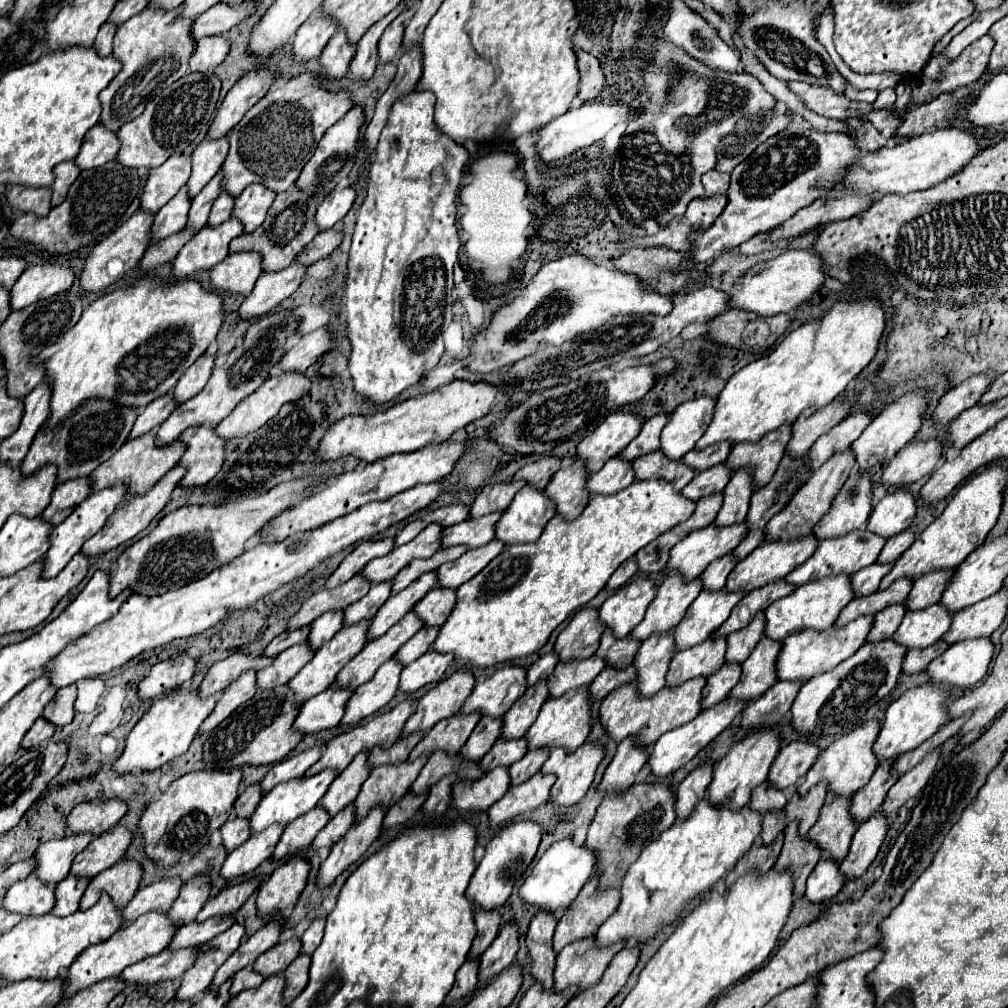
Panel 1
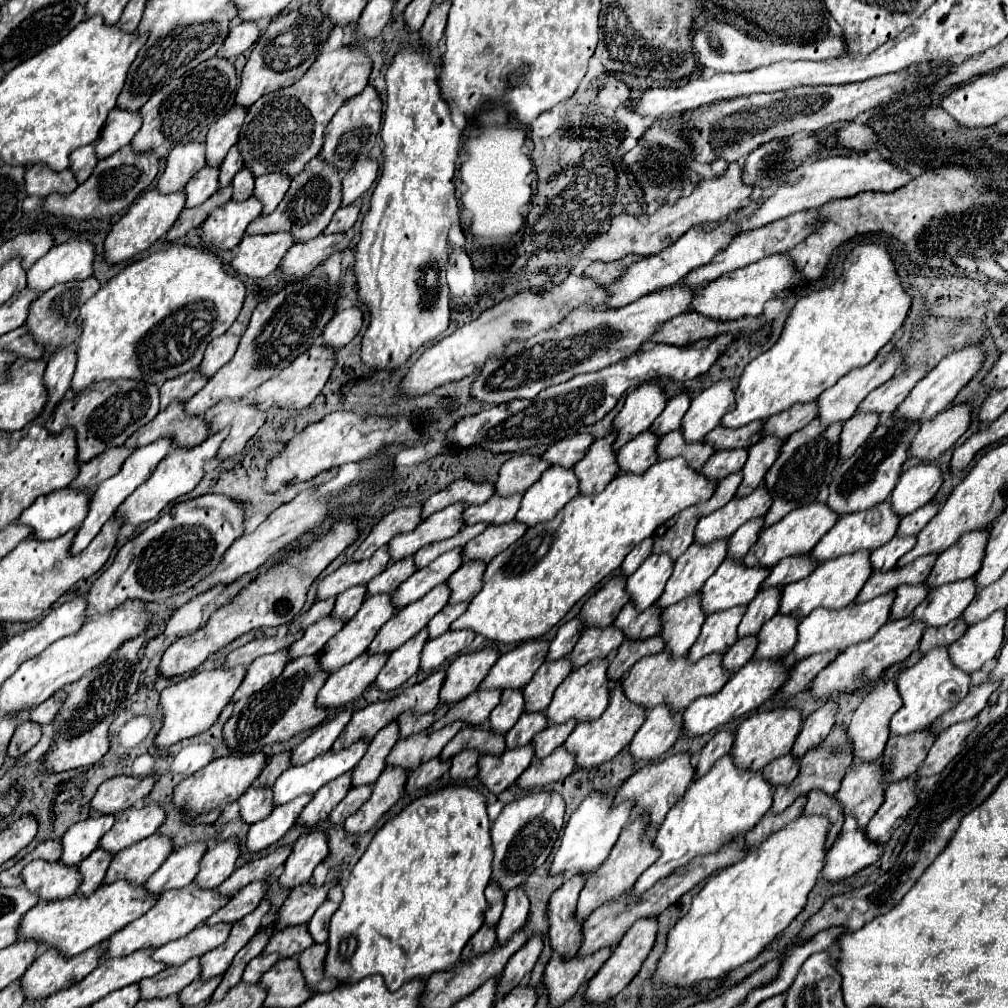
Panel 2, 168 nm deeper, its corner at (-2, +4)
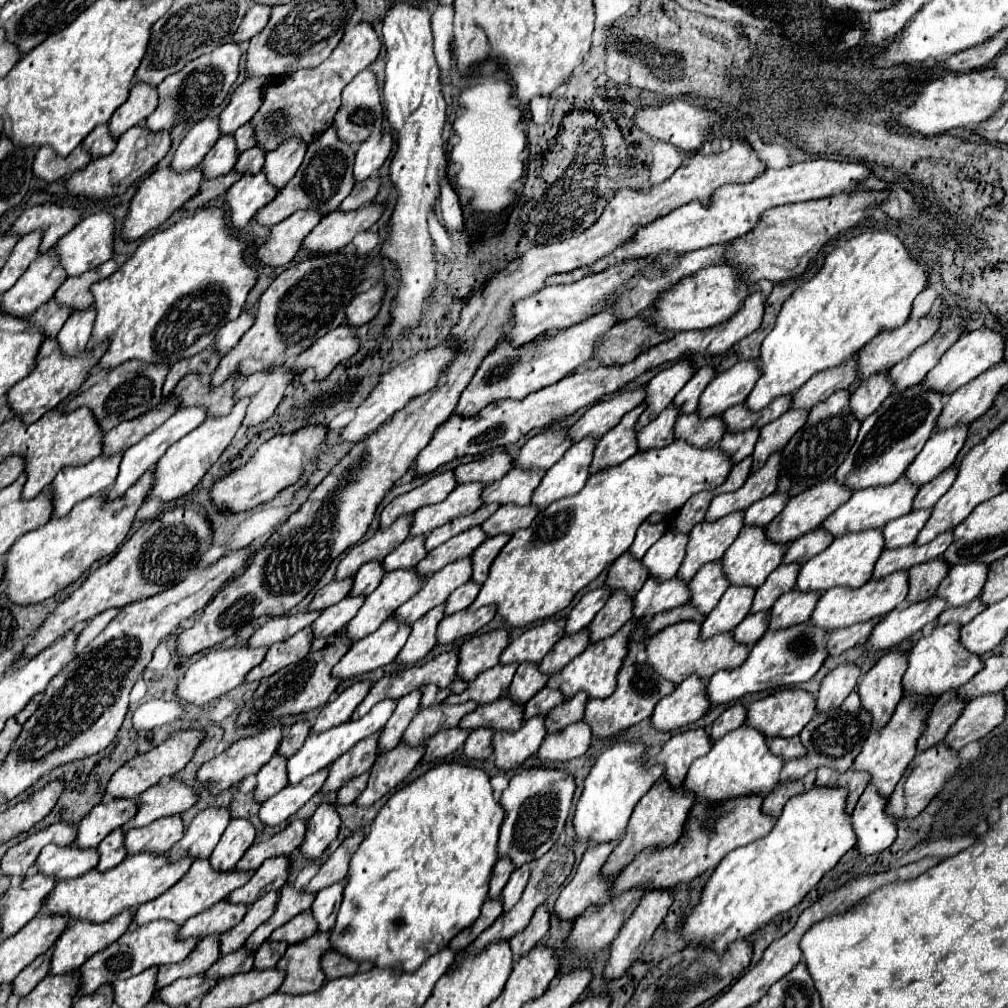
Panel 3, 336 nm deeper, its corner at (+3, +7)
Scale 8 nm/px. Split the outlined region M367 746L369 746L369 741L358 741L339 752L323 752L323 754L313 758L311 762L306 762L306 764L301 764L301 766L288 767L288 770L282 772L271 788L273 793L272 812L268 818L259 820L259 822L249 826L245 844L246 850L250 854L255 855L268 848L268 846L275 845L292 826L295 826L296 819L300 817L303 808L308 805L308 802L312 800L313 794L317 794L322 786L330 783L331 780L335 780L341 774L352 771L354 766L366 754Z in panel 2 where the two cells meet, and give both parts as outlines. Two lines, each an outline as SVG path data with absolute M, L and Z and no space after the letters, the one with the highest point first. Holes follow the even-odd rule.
M358 741L339 752L323 752L323 754L319 754L319 756L313 758L311 762L306 762L306 764L301 764L301 766L288 767L288 770L280 774L280 777L278 777L271 788L273 793L273 807L287 804L298 796L317 794L318 790L320 790L322 786L330 783L331 780L335 780L338 776L341 776L341 774L352 771L354 766L356 766L364 754L366 754L367 746L369 746L369 741Z
M302 795L282 806L275 806L268 818L249 826L246 837L246 850L250 854L262 852L268 846L275 845L284 834L295 826L303 808L312 800L313 795Z

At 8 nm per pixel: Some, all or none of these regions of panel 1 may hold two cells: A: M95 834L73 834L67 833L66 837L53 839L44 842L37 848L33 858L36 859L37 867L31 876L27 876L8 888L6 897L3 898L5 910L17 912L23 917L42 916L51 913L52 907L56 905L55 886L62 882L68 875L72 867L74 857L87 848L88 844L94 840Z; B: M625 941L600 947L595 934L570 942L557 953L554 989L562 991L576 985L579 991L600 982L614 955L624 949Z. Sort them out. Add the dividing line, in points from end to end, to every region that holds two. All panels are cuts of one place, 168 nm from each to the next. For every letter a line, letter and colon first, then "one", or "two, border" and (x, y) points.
A: two, border (32, 874), (43, 881), (54, 886)
B: one

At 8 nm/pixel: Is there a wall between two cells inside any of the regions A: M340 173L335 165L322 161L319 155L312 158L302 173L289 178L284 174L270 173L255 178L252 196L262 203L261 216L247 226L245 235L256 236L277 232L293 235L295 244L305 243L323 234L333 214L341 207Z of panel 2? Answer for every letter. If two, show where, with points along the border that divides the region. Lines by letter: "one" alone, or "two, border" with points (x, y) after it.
A: two, border (291, 179), (286, 192), (281, 197), (277, 206), (269, 213), (261, 215)

